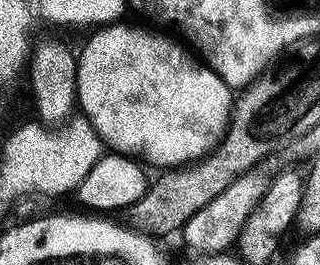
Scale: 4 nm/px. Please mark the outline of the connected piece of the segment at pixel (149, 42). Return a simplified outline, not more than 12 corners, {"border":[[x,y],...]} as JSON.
{"border":[[147,25],[92,30],[77,103],[156,169],[211,154],[233,91]]}

